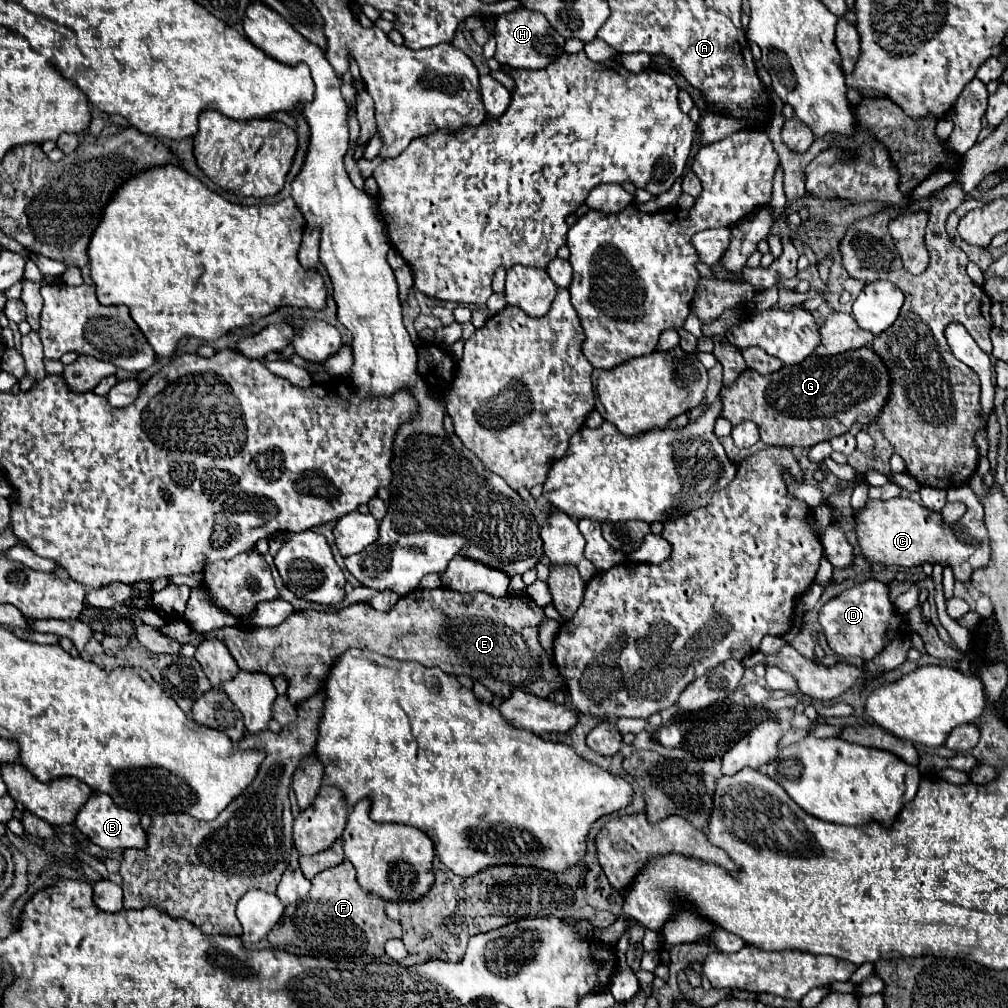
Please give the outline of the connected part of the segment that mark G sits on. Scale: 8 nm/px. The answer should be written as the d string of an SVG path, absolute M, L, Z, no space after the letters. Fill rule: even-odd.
M859 347L851 349L847 353L839 355L811 355L801 365L783 365L779 371L769 375L759 375L753 369L745 369L735 383L721 387L721 411L719 417L727 419L733 427L741 421L753 421L757 423L761 431L761 441L765 445L797 445L797 447L813 447L821 441L831 441L837 435L843 435L849 431L853 423L861 423L867 427L873 423L885 403L891 395L891 377L887 365L877 357L877 353L871 347Z

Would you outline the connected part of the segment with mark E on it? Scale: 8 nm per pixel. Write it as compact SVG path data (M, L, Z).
M415 589L413 593L407 593L397 601L397 605L389 611L377 611L365 603L353 603L349 607L343 607L333 613L323 613L323 611L297 611L289 619L285 619L279 627L271 629L237 629L237 627L221 627L215 629L207 635L199 635L189 625L185 625L183 619L169 619L161 631L175 639L177 643L189 643L193 647L199 647L205 639L219 639L227 645L229 653L237 661L239 669L245 671L263 671L271 677L275 675L285 675L289 679L289 697L291 701L303 701L305 697L311 697L313 693L319 691L319 681L323 681L333 663L347 651L347 649L367 649L391 659L401 659L401 661L417 661L427 667L441 667L445 673L453 675L469 675L475 681L481 681L487 685L497 697L507 699L517 687L525 689L527 693L537 693L539 697L549 697L553 691L565 689L565 679L557 671L557 665L551 661L549 653L543 649L539 641L539 625L545 619L543 607L535 611L535 607L529 601L517 599L517 597L491 597L487 593L471 593L471 595L461 595L449 589Z

